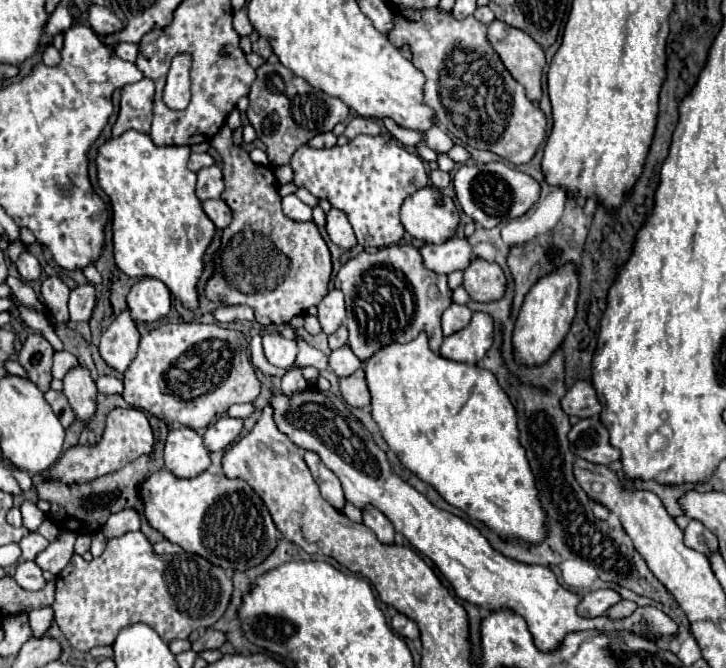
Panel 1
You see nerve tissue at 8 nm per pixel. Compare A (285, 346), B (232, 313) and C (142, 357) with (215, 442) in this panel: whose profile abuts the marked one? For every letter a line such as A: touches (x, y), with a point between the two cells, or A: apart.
A: apart
B: apart
C: touches (213, 421)

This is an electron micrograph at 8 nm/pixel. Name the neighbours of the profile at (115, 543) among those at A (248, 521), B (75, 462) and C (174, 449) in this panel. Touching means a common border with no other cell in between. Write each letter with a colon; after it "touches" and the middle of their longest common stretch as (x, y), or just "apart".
A: touches (207, 560)
B: apart
C: apart

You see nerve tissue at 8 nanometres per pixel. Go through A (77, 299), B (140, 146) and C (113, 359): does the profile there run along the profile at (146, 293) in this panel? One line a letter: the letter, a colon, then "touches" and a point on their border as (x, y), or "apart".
A: apart
B: touches (162, 282)
C: touches (131, 314)

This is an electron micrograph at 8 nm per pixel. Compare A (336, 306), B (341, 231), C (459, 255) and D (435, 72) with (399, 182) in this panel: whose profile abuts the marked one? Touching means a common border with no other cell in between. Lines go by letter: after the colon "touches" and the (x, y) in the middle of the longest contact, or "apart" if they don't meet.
A: apart
B: touches (348, 221)
C: apart
D: apart

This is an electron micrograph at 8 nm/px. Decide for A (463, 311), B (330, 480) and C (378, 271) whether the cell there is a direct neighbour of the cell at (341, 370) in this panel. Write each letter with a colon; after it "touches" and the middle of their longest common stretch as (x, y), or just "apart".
A: apart
B: apart
C: touches (354, 353)

